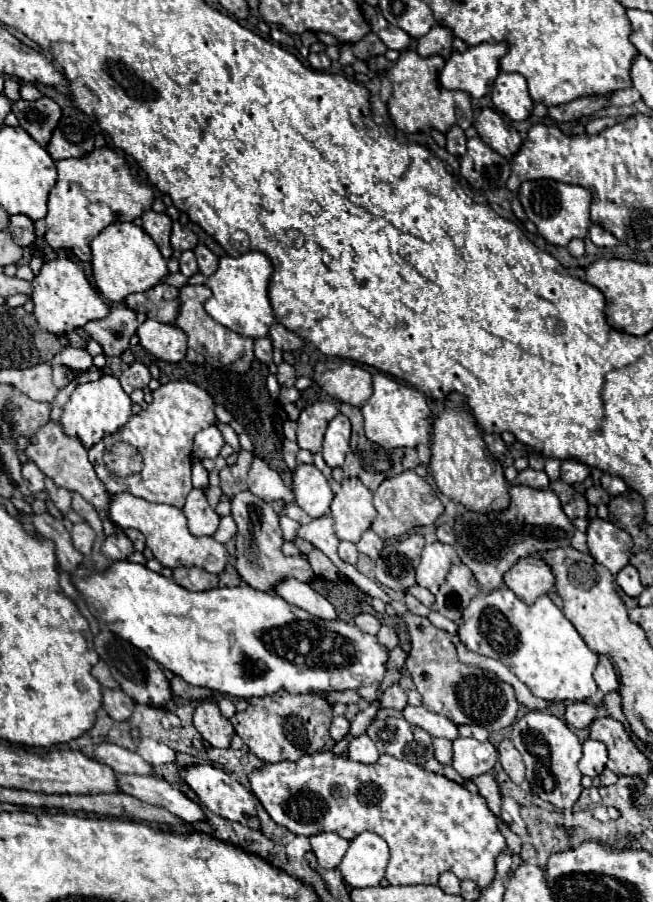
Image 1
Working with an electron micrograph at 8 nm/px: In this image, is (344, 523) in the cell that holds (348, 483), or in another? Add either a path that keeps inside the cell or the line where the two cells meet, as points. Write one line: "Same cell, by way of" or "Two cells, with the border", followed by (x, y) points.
Same cell, by way of (349, 503)

